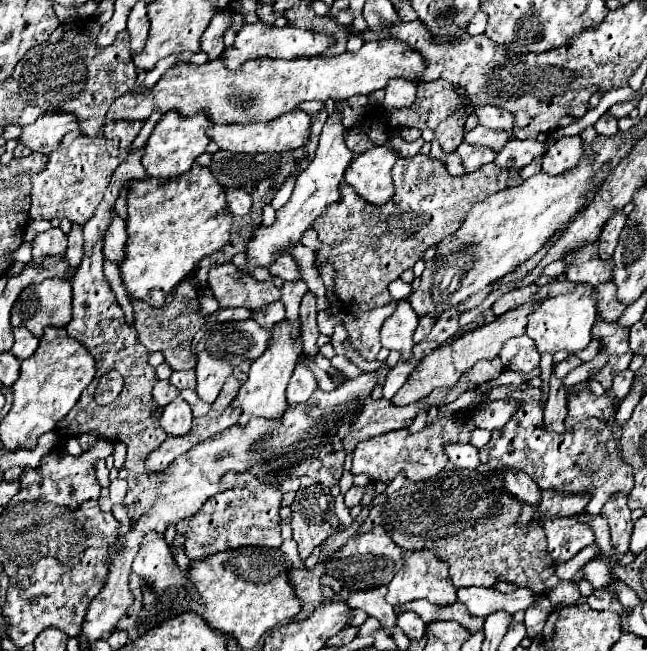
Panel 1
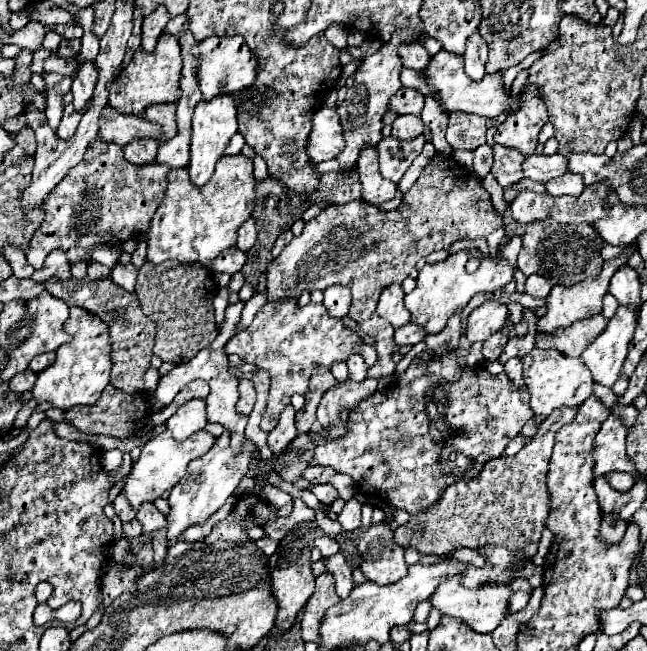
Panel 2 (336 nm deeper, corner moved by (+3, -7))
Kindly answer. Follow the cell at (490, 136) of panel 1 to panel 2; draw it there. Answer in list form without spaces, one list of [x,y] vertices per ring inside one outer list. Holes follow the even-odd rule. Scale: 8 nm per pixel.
[[[532,154],[524,158],[522,172],[524,172],[524,178],[536,180],[536,182],[548,182],[550,178],[556,178],[562,172],[566,172],[566,158],[560,154],[552,154],[552,156]]]

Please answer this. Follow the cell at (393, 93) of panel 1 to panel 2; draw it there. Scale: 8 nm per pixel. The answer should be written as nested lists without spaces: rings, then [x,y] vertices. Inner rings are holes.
[[[398,114],[396,120],[392,122],[392,136],[402,138],[402,140],[412,140],[414,136],[424,132],[424,122],[418,116],[410,114]]]

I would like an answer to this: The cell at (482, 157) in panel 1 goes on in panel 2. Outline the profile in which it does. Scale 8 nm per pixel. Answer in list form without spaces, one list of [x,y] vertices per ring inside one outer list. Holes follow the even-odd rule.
[[[494,144],[492,150],[494,150],[492,174],[496,176],[496,180],[502,188],[506,188],[510,184],[516,184],[518,180],[524,178],[522,168],[520,168],[524,156],[518,150],[506,148],[506,146],[500,146],[500,144]]]

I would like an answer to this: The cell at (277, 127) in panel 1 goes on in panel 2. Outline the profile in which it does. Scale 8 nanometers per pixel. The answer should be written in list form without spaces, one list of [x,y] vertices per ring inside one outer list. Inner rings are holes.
[[[320,108],[312,116],[312,132],[308,136],[306,154],[312,162],[324,162],[338,156],[344,148],[342,126],[334,108]]]

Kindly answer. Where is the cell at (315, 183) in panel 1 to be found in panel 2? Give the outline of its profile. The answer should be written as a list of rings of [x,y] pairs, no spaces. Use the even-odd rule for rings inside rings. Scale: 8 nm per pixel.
[[[398,32],[392,36],[392,40],[388,44],[382,44],[382,48],[364,58],[362,64],[358,66],[356,70],[356,78],[354,78],[354,84],[352,88],[348,88],[346,92],[346,100],[336,108],[340,120],[342,120],[342,136],[346,140],[346,146],[344,150],[336,156],[336,160],[342,164],[344,172],[350,172],[354,170],[354,164],[356,164],[356,158],[360,154],[362,148],[366,146],[376,146],[376,142],[382,140],[382,116],[388,112],[388,100],[392,94],[398,92],[398,88],[402,86],[400,84],[400,68],[402,68],[402,62],[398,58],[398,46],[404,44],[404,42],[414,42],[416,38],[408,32]]]

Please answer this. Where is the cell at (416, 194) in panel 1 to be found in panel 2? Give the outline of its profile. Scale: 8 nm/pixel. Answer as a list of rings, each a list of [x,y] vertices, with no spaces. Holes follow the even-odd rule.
[[[436,156],[422,170],[414,186],[404,192],[396,210],[384,212],[364,200],[352,200],[348,204],[330,206],[312,218],[302,234],[270,262],[266,294],[268,300],[280,300],[298,298],[304,290],[324,290],[332,284],[348,286],[352,290],[350,318],[358,322],[360,334],[374,338],[378,352],[378,360],[368,368],[368,376],[382,378],[396,368],[392,362],[396,344],[392,336],[394,328],[376,314],[380,292],[408,278],[416,262],[430,252],[444,250],[462,238],[486,238],[502,226],[504,220],[492,206],[490,194],[480,178],[462,170],[454,160]]]

